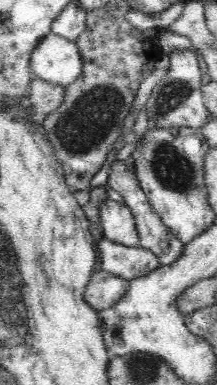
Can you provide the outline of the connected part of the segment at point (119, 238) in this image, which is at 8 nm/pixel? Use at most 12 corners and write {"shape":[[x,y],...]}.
{"shape":[[102,201],[105,237],[141,247],[135,217],[126,204]]}

